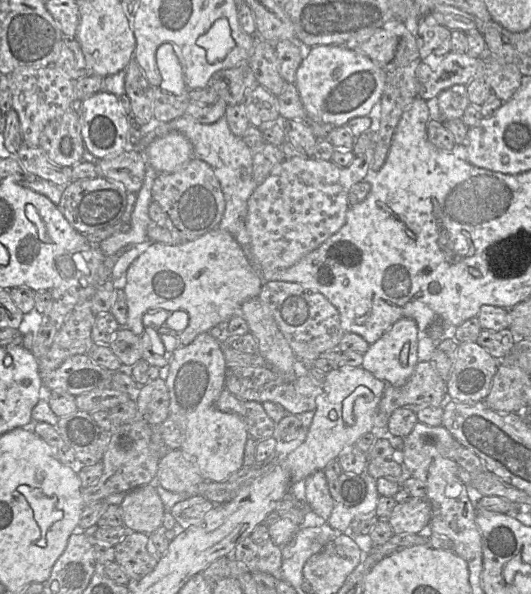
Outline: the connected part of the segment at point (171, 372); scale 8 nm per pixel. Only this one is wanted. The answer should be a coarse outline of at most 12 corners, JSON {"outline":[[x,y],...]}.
{"outline":[[208,332],[176,348],[165,383],[179,448],[205,481],[243,467],[243,420],[217,408],[227,364]]}

